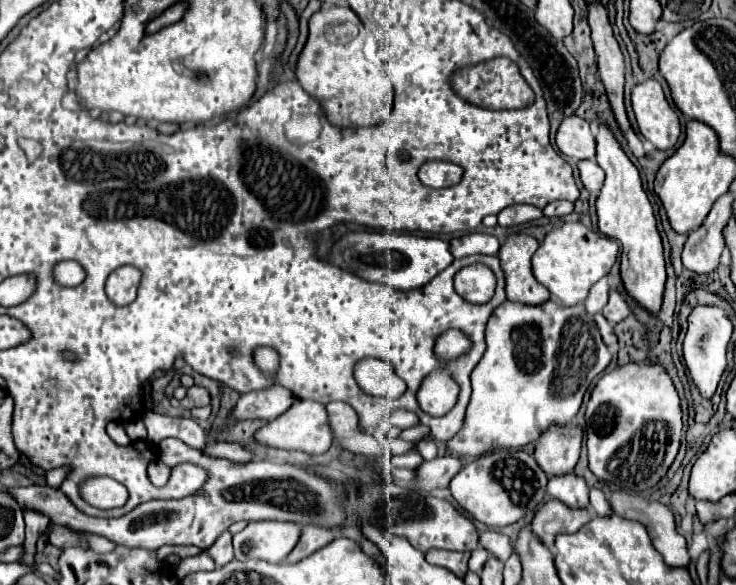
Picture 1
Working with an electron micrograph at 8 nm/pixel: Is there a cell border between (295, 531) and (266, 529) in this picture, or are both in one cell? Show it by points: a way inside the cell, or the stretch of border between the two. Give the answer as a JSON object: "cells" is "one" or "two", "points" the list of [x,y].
{"cells":"one","points":[[281,529]]}

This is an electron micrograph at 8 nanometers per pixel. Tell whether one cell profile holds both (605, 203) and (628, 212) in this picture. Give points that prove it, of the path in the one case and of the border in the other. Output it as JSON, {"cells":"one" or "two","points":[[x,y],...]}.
{"cells":"one","points":[[616,206]]}

